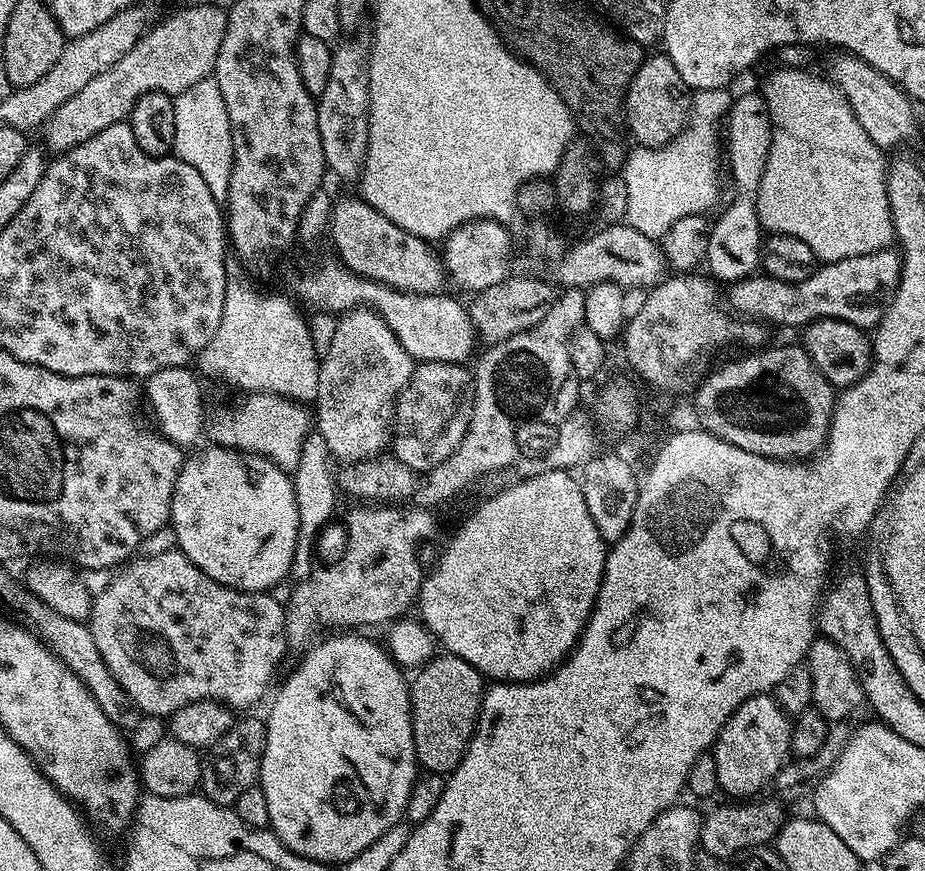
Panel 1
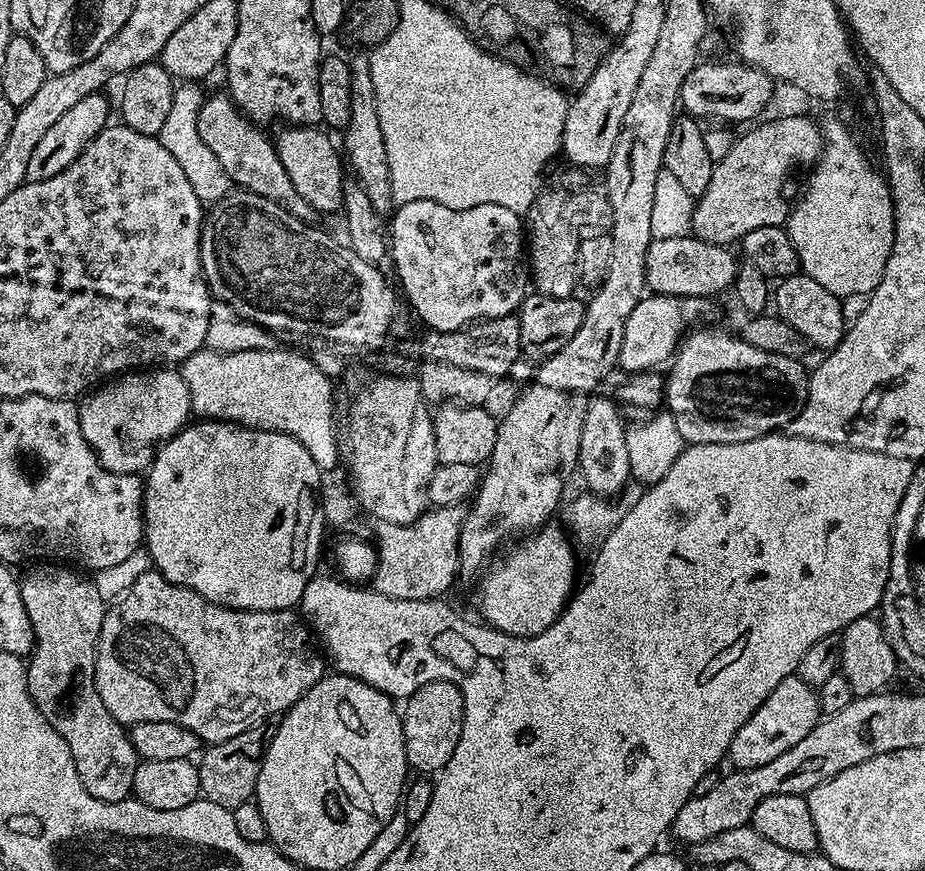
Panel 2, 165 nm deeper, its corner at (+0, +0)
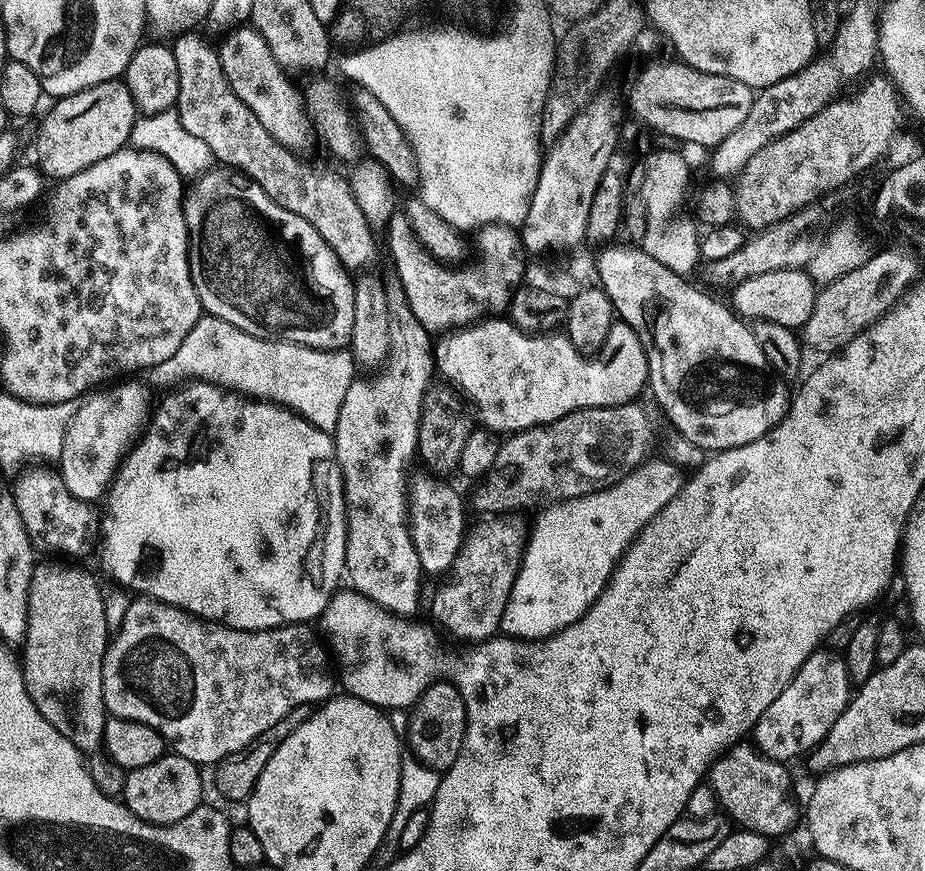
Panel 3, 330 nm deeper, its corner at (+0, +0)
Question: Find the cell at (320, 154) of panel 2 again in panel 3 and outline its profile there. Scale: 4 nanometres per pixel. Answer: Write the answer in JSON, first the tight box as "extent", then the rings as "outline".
{"extent":[218,26,314,150],"outline":[[[236,26],[227,35],[229,36],[218,44],[218,51],[230,90],[234,90],[234,94],[238,94],[238,98],[242,98],[242,102],[246,102],[250,110],[254,110],[262,126],[266,126],[275,140],[288,148],[300,150],[314,136],[312,121],[308,119],[308,109],[304,106],[303,91],[292,85],[292,80],[288,77],[291,75],[283,64],[276,61],[259,29],[253,26]]]}

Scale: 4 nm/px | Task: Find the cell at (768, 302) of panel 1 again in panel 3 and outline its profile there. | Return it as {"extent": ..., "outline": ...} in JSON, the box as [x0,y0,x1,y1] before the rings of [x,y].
{"extent":[434,318,648,434],"outline":[[[484,318],[479,322],[469,324],[467,326],[458,327],[455,330],[449,331],[447,334],[441,335],[434,344],[434,364],[440,372],[457,388],[458,391],[464,392],[464,396],[470,403],[476,407],[476,412],[480,415],[480,420],[484,423],[485,429],[491,430],[493,433],[511,434],[514,432],[521,432],[527,428],[534,428],[537,424],[552,424],[558,418],[562,418],[566,414],[576,412],[579,408],[613,408],[619,404],[630,404],[637,399],[636,396],[640,391],[645,391],[648,383],[648,353],[646,351],[646,344],[642,339],[641,333],[632,329],[631,324],[623,322],[615,322],[610,326],[610,332],[606,334],[605,342],[600,346],[599,351],[592,354],[585,354],[581,349],[575,347],[568,339],[567,335],[561,334],[559,331],[552,330],[547,334],[533,334],[525,332],[524,329],[516,327],[511,319],[504,318],[504,320],[496,320],[500,318]]]}

